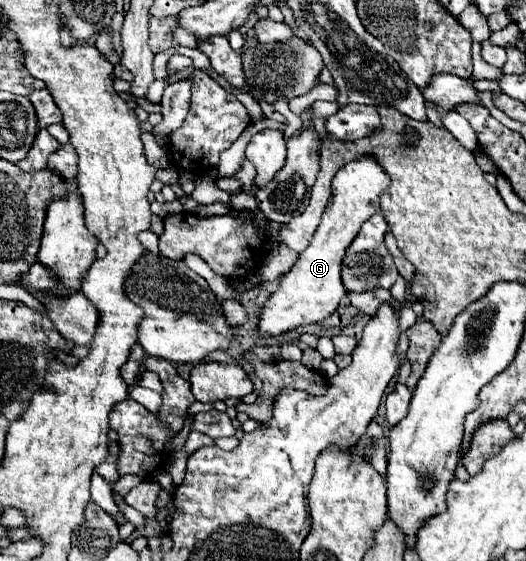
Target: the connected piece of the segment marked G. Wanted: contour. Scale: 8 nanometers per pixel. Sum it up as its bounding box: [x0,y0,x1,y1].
[258,154,390,336]

